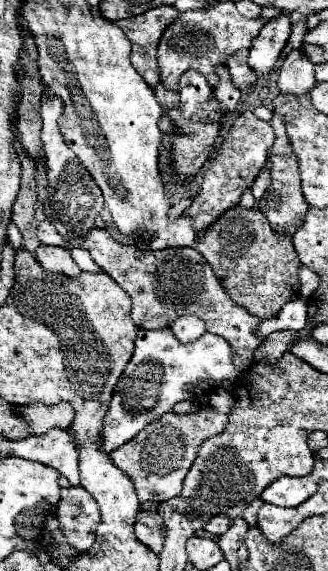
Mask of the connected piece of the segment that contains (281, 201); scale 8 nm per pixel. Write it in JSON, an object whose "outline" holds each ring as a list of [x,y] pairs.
{"outline":[[[274,116],[270,120],[274,132],[276,132],[276,142],[272,146],[272,186],[270,186],[270,194],[266,194],[266,198],[260,198],[256,202],[256,206],[260,210],[266,210],[266,218],[270,224],[274,224],[274,230],[278,230],[278,233],[290,234],[294,236],[298,227],[302,225],[306,210],[308,210],[308,204],[302,196],[302,190],[300,190],[300,174],[298,174],[298,164],[296,164],[296,158],[290,150],[290,144],[286,142],[286,128],[282,124],[282,118]]]}

